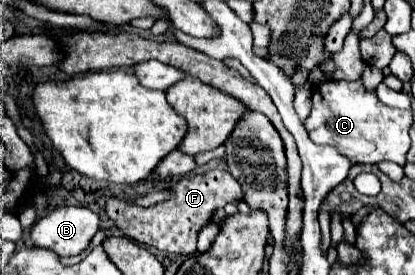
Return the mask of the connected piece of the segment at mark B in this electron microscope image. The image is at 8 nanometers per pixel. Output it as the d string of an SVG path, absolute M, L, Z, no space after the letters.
M64 206L64 208L56 208L56 210L48 212L46 216L38 218L34 222L34 226L30 228L30 238L32 238L34 246L52 250L58 256L76 256L76 254L80 254L88 246L88 242L96 234L98 226L100 226L100 218L90 208L84 208L84 206Z

